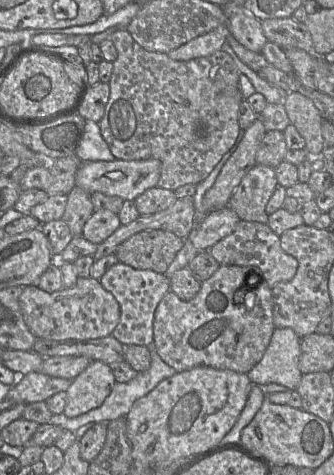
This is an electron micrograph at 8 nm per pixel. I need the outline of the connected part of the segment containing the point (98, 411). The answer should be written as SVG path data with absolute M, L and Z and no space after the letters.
M151 348L149 368L146 371L138 372L128 382L115 382L110 394L99 407L73 418L69 418L63 413L53 414L50 424L59 425L74 433L78 428L88 423L111 421L120 416L126 416L137 399L148 394L162 380L175 373L177 372Z

